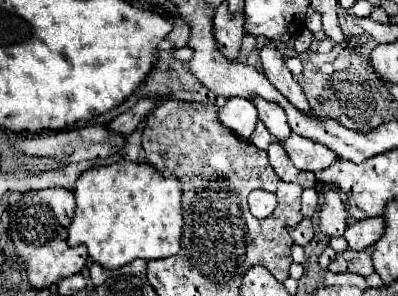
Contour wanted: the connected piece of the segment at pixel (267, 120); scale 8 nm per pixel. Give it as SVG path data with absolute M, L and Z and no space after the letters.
M255 98L253 104L259 110L259 118L263 120L263 124L267 126L267 130L271 132L271 136L275 140L283 140L287 136L291 136L291 128L287 122L287 116L283 112L283 108L279 104L273 102L265 102L263 98Z

